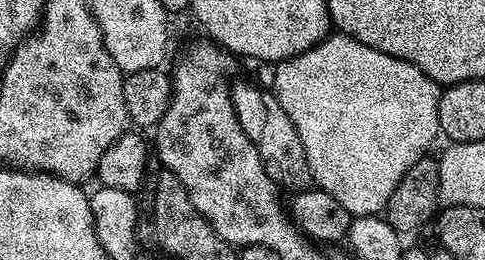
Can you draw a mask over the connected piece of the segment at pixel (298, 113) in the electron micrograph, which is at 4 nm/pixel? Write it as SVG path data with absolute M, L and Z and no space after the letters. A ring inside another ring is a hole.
M340 33L326 34L320 43L310 47L304 53L296 55L295 58L280 61L276 64L274 71L271 92L279 101L279 105L283 107L283 111L287 113L287 117L291 119L297 133L299 133L306 161L313 174L314 184L320 190L331 193L331 197L335 197L335 201L339 201L339 205L343 205L343 209L347 209L349 215L354 217L361 215L380 216L385 210L387 201L391 201L391 193L395 193L395 185L399 185L399 181L403 181L403 173L407 173L407 169L411 169L411 165L415 165L415 161L426 158L430 154L431 149L426 147L425 143L428 143L431 148L434 143L430 141L429 135L432 135L435 139L438 138L438 134L433 131L433 123L439 126L439 97L442 88L434 79L427 77L427 73L423 73L423 69L419 69L399 57L379 53L379 49L371 49L371 45L363 45L352 39L350 35Z

